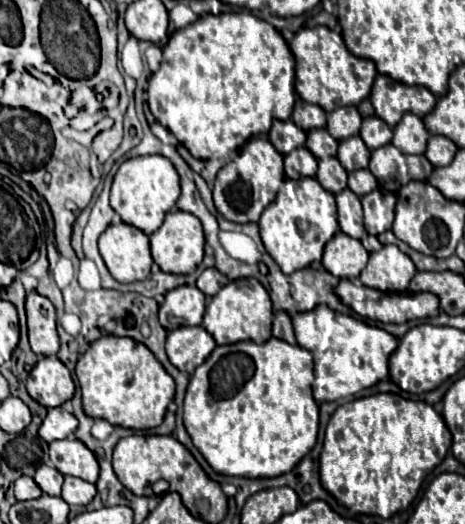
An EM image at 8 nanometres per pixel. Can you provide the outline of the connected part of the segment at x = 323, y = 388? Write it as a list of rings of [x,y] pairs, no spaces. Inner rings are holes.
[[[316,306],[316,310],[292,316],[298,346],[314,356],[314,400],[332,402],[344,396],[352,396],[360,390],[374,386],[388,376],[388,358],[396,350],[398,340],[386,330],[370,326],[358,318],[332,312],[328,306]]]

